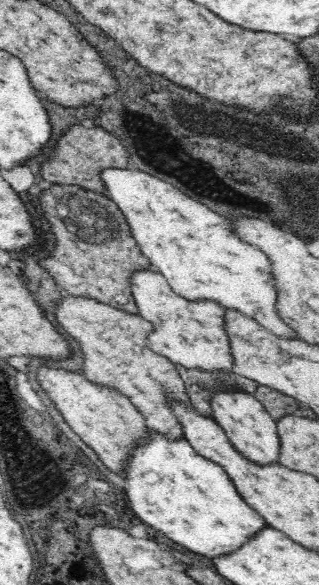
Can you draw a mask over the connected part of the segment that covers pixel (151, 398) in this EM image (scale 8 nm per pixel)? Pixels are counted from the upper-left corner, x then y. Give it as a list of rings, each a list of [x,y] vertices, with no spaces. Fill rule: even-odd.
[[[74,294],[64,295],[52,311],[56,323],[78,343],[83,359],[80,373],[86,379],[126,396],[144,416],[150,430],[156,430],[170,440],[185,440],[180,422],[169,405],[172,400],[180,400],[192,406],[191,400],[175,365],[150,350],[148,337],[154,333],[150,321],[139,314]]]

